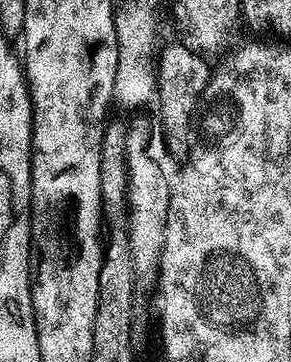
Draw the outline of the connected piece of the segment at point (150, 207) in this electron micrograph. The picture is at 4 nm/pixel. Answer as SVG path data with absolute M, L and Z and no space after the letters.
M138 116L129 123L126 133L126 161L128 162L128 198L130 199L130 253L134 278L139 293L147 290L158 272L158 263L164 250L164 234L168 218L171 181L166 181L162 173L162 164L168 160L164 151L164 141L156 134L156 128L150 125L146 116Z

